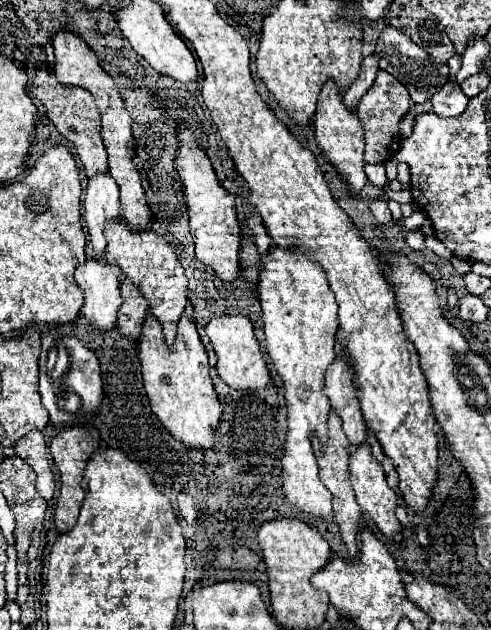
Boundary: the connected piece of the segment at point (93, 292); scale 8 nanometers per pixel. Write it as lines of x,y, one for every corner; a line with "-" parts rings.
87,257
87,261
75,269
75,281
85,291
85,305
81,309
85,319
99,329
113,329
121,305
119,279
113,265
105,259

